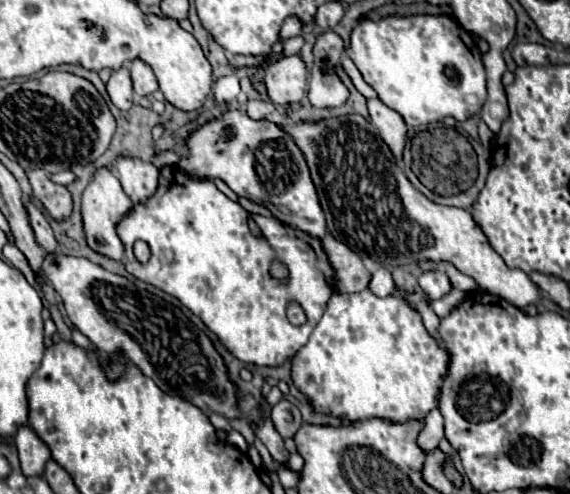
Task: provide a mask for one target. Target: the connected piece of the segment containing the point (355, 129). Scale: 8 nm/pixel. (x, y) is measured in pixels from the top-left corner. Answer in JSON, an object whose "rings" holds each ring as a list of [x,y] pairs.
{"rings":[[[247,101],[245,111],[253,119],[269,119],[275,115],[273,121],[293,137],[315,183],[327,219],[327,231],[337,241],[347,243],[355,253],[365,253],[371,261],[389,269],[417,261],[447,261],[463,275],[473,277],[481,289],[519,309],[539,301],[539,289],[521,269],[509,269],[505,265],[489,247],[481,229],[473,225],[469,211],[437,205],[407,181],[375,125],[363,115],[353,113],[291,123],[287,115],[277,113],[277,109],[265,101]]]}

